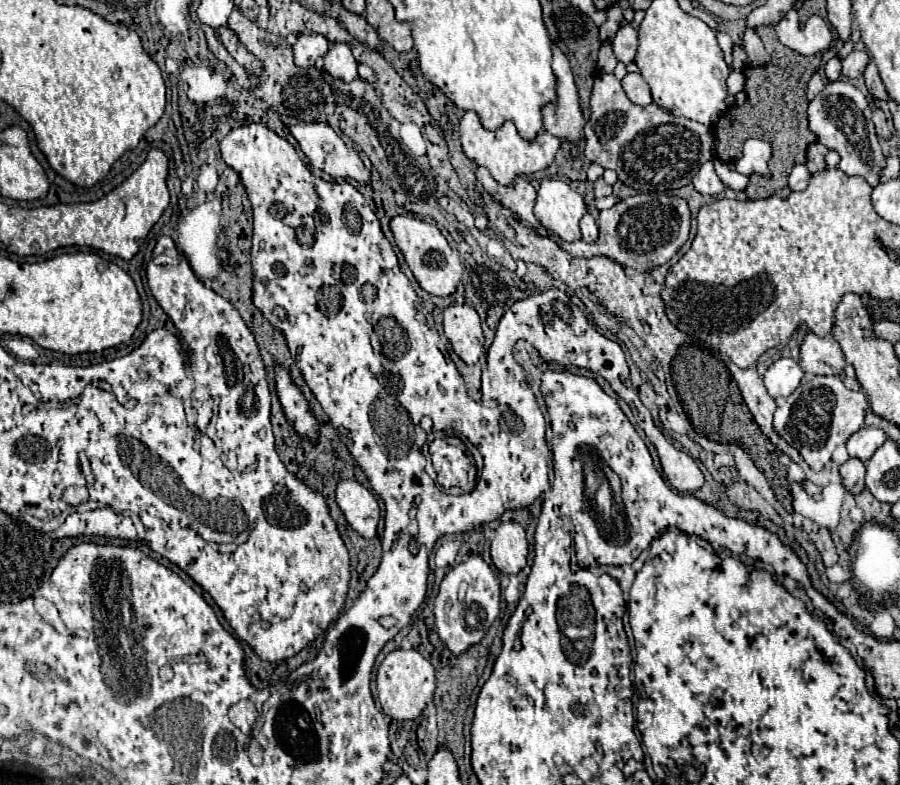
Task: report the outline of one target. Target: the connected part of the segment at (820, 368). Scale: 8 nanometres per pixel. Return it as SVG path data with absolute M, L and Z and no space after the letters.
M808 333L800 345L798 363L810 375L840 375L846 367L844 353L832 335L818 337Z

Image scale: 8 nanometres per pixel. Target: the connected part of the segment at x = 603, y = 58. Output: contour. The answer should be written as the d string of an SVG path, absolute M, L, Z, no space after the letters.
M606 41L606 43L602 45L600 53L598 53L598 69L600 69L600 71L604 71L604 73L606 73L606 71L608 71L608 73L612 73L612 71L614 71L614 67L616 67L616 63L618 63L618 59L614 57L610 43Z

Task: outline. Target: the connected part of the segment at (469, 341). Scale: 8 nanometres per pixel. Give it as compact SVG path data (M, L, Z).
M466 303L450 305L444 311L444 335L466 365L474 365L484 353L484 335L478 313Z

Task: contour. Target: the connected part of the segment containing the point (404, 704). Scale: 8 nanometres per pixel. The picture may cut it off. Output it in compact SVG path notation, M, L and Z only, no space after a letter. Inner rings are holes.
M396 649L386 655L376 673L376 687L382 711L390 715L394 721L410 721L416 719L424 707L432 701L434 695L434 667L428 659L424 659L416 649Z

